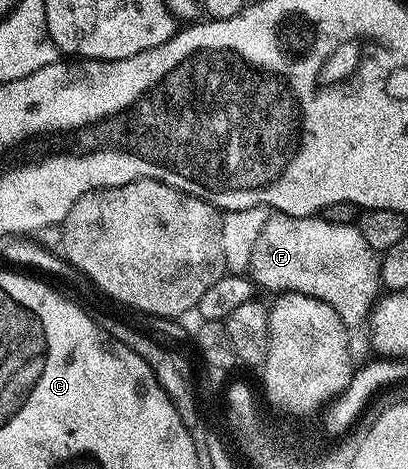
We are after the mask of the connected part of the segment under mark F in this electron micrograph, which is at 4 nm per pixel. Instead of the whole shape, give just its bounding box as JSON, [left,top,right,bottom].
[250,212,382,327]

